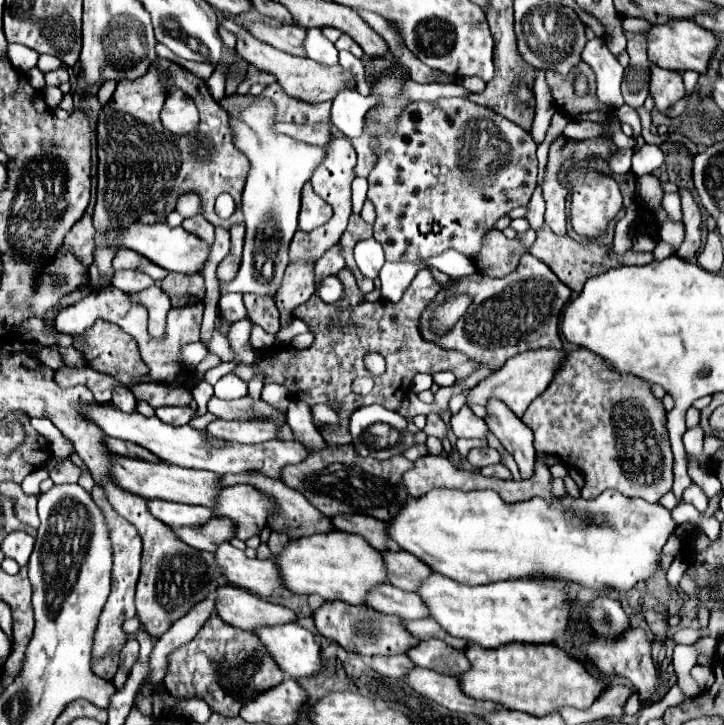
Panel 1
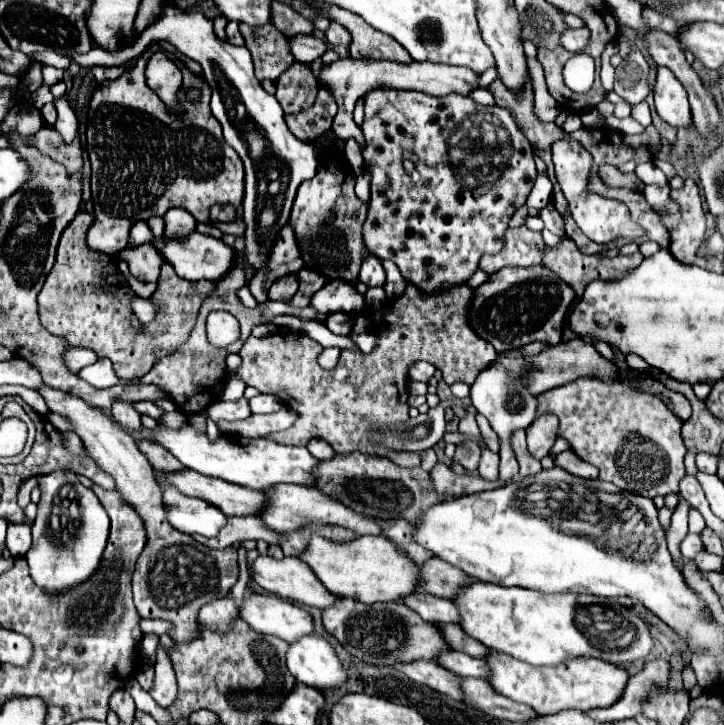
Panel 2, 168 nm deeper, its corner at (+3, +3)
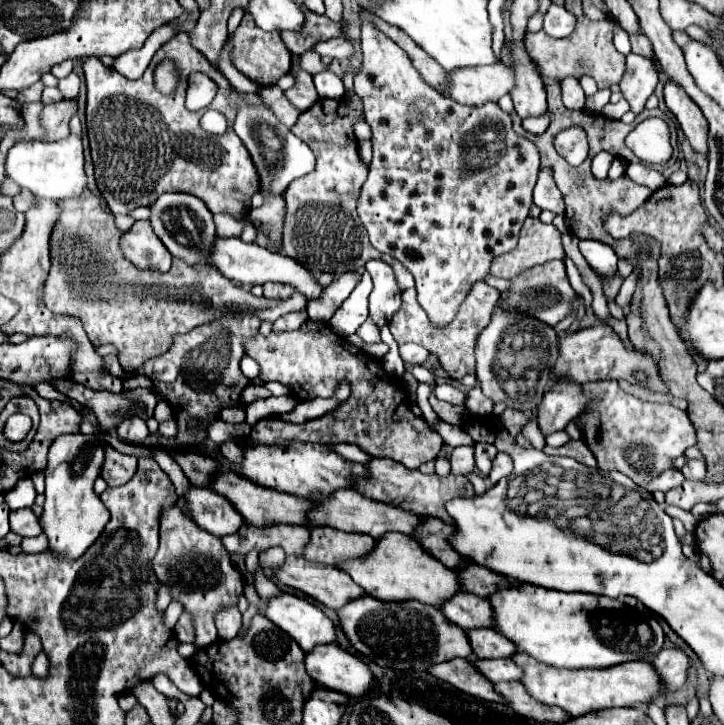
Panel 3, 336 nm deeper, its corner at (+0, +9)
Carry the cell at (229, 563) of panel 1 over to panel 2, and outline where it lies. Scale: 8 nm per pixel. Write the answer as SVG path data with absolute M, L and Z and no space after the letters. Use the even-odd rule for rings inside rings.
M262 555L252 563L250 575L252 575L252 581L256 585L260 585L264 591L268 591L272 595L278 595L280 599L312 605L312 607L318 607L318 609L326 609L328 605L332 605L336 601L336 595L328 593L328 589L324 589L324 585L320 585L320 581L316 581L316 575L298 557L274 559L274 557Z

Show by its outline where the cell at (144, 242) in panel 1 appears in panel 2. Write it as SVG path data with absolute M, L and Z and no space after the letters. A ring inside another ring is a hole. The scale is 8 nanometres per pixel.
M194 231L186 237L176 237L176 239L164 237L160 241L154 241L154 247L176 269L176 275L184 277L186 281L200 281L200 279L218 281L220 277L224 277L224 273L228 273L228 267L232 267L232 261L234 261L234 249L232 247L224 245L216 237L202 235L198 231Z

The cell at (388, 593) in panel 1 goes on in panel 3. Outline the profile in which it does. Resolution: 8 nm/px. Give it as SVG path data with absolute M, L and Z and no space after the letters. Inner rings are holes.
M457 593L447 605L441 607L443 615L461 629L483 629L493 627L493 607L489 599L477 597L473 593Z

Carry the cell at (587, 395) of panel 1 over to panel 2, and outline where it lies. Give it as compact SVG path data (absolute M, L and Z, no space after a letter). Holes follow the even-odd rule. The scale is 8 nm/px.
M580 377L562 387L544 391L536 399L538 399L536 417L542 417L546 413L556 415L560 421L556 435L566 439L570 443L570 449L580 459L598 467L600 481L610 481L622 491L636 493L642 497L678 493L678 481L686 475L686 469L684 469L686 447L680 437L682 421L672 411L668 411L666 405L658 397L636 391L634 387L626 385L620 379L606 383L598 377Z

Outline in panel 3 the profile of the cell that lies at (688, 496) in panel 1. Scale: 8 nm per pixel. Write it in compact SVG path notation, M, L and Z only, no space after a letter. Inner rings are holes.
M689 459L681 471L683 471L685 479L689 479L689 481L703 481L707 463L705 463L705 459Z

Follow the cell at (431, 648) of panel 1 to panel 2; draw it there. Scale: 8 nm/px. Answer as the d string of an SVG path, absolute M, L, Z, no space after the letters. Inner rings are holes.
M454 649L440 651L434 661L440 667L452 671L458 677L480 677L480 679L486 679L486 675L488 675L488 665L486 665L484 659L470 657L470 655L462 653L462 651L454 651Z

